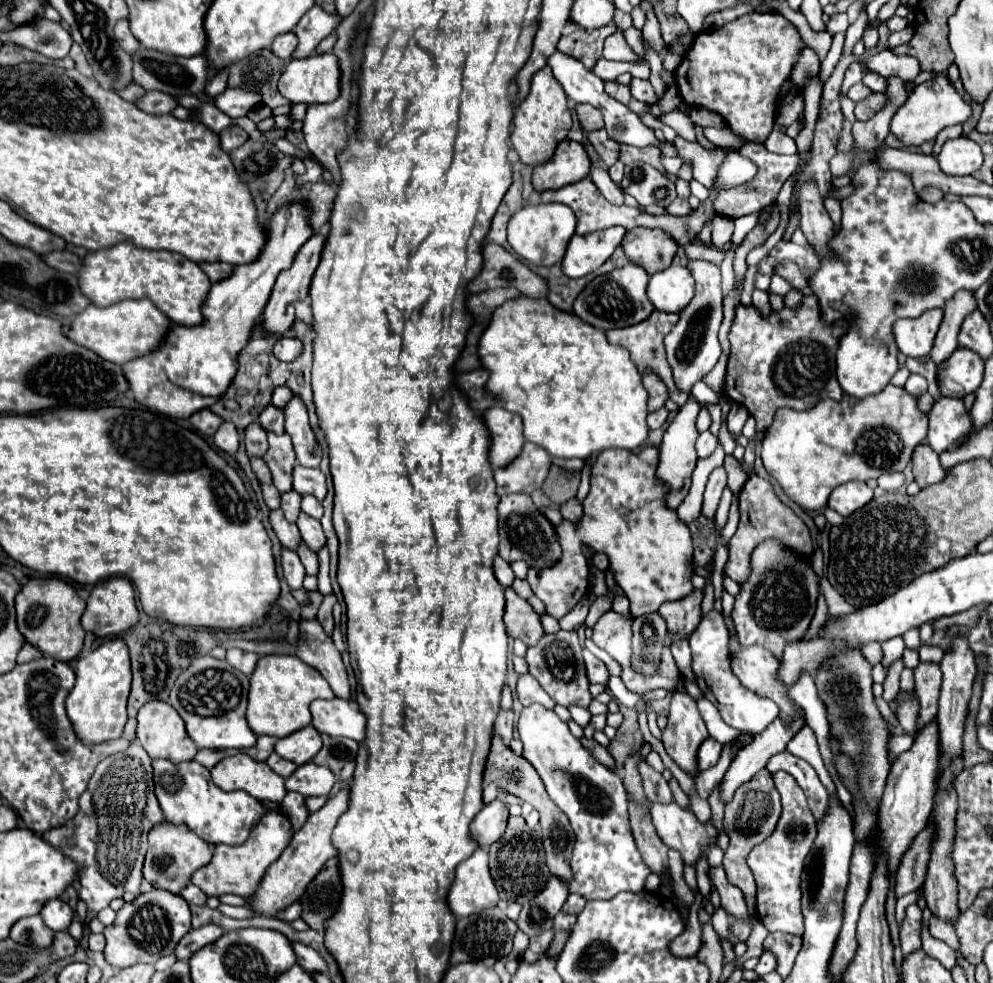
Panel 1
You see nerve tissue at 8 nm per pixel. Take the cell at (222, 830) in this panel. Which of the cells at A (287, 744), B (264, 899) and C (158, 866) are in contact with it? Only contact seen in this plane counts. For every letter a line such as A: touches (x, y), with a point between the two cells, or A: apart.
A: apart
B: apart
C: touches (190, 830)

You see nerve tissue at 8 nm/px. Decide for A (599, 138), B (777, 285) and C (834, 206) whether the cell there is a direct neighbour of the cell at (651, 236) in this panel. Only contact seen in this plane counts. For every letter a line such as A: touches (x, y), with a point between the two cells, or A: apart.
A: apart
B: apart
C: apart

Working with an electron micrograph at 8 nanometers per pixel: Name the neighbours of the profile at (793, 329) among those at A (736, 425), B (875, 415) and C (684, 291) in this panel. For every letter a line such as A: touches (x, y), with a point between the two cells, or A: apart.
A: touches (742, 406)
B: touches (802, 409)
C: apart

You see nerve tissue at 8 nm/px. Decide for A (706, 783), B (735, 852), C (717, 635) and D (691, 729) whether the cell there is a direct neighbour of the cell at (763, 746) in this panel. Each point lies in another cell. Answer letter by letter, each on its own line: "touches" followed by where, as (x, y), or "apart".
A: touches (726, 770)
B: touches (743, 784)
C: touches (766, 728)
D: apart

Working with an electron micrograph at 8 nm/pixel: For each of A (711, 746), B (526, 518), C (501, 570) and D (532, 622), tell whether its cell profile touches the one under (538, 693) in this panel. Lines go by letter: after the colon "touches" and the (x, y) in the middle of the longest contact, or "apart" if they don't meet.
A: apart
B: apart
C: apart
D: apart

